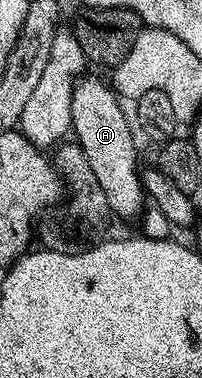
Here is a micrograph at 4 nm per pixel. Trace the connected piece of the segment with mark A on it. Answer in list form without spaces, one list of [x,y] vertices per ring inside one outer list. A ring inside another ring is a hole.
[[[83,77],[72,92],[73,137],[84,152],[92,173],[100,188],[104,188],[104,200],[111,215],[137,219],[143,213],[144,191],[138,166],[138,150],[134,147],[134,134],[130,122],[122,111],[119,95],[98,78]]]

